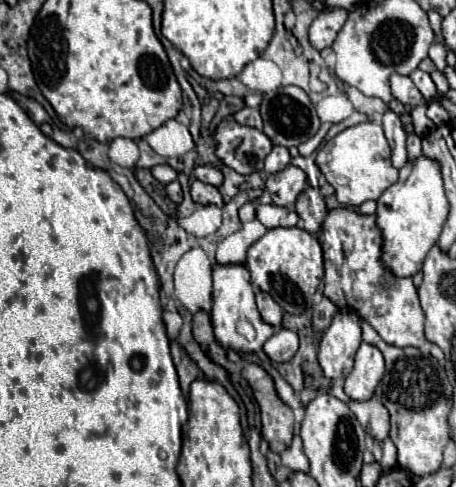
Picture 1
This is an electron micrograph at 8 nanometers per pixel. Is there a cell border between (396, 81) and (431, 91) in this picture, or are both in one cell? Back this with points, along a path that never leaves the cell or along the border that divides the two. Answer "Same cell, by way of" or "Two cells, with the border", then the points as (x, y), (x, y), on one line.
Two cells, with the border (409, 75), (409, 78), (417, 87), (417, 90), (421, 92), (423, 98), (426, 99), (426, 102)

